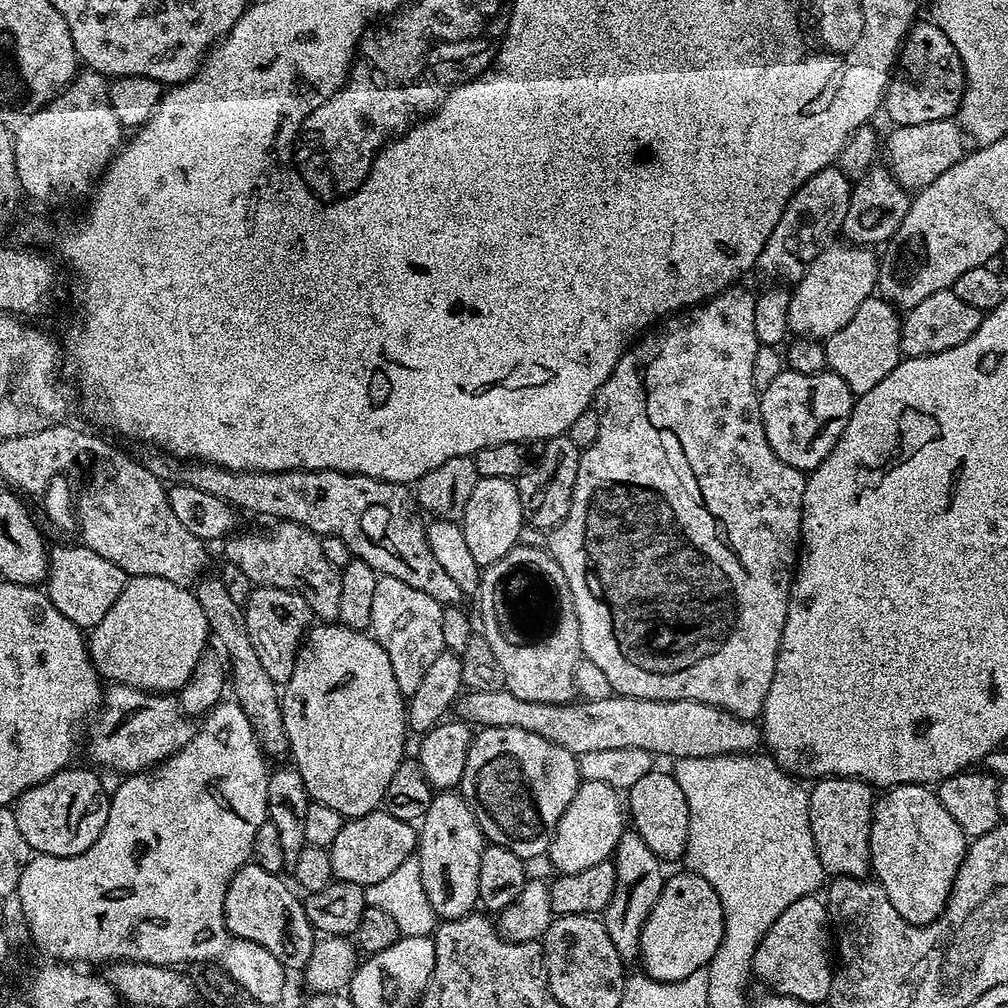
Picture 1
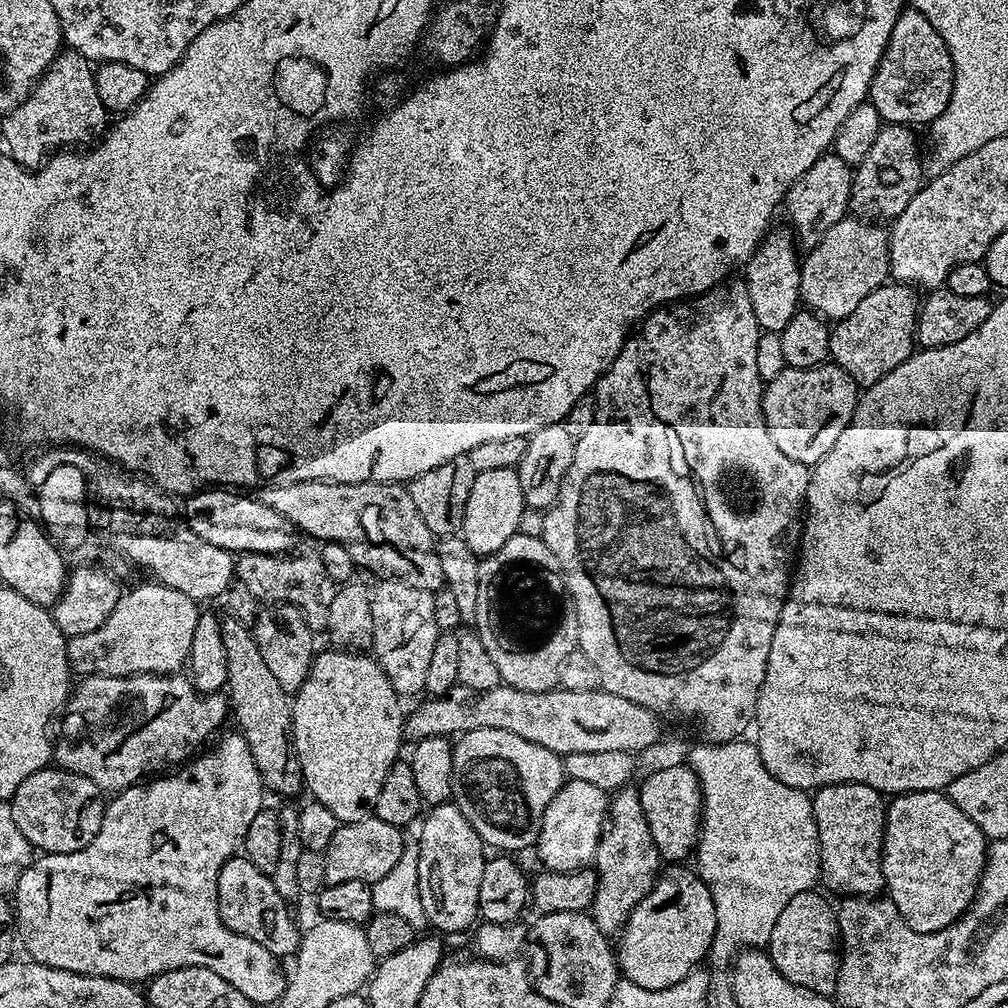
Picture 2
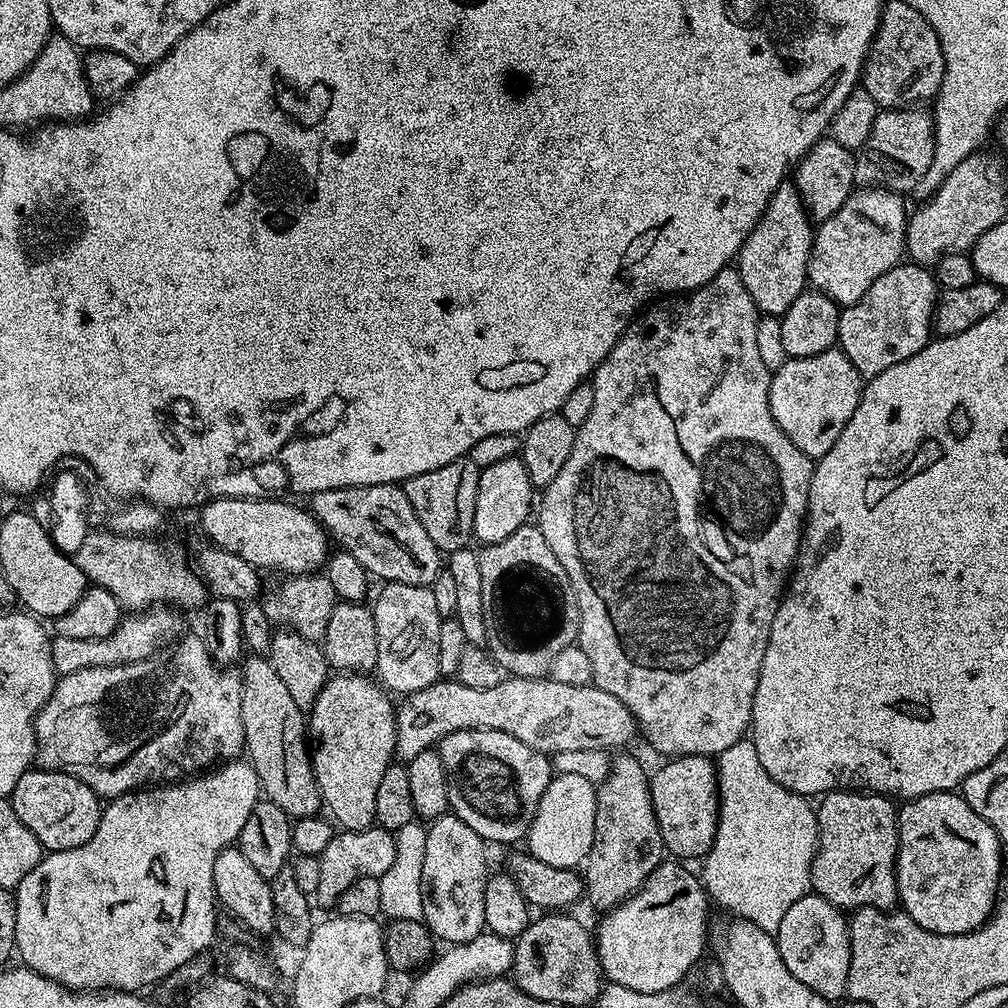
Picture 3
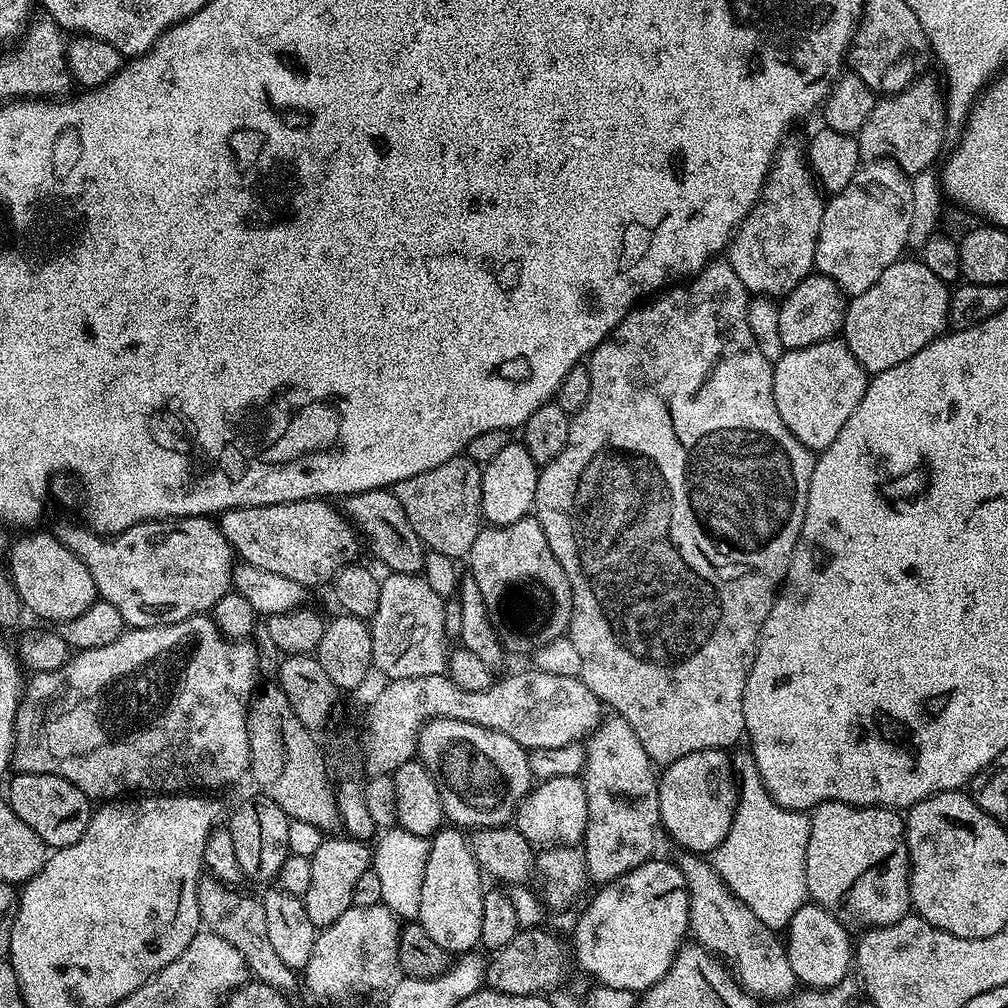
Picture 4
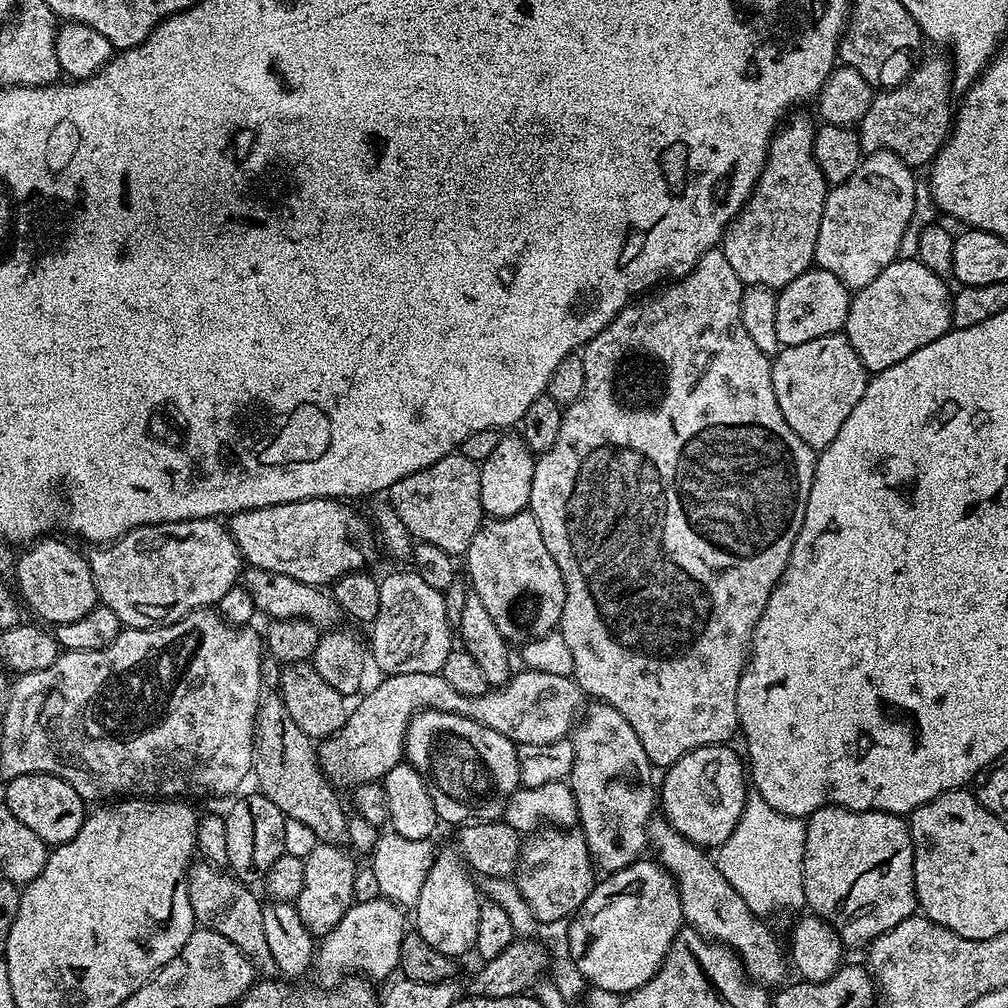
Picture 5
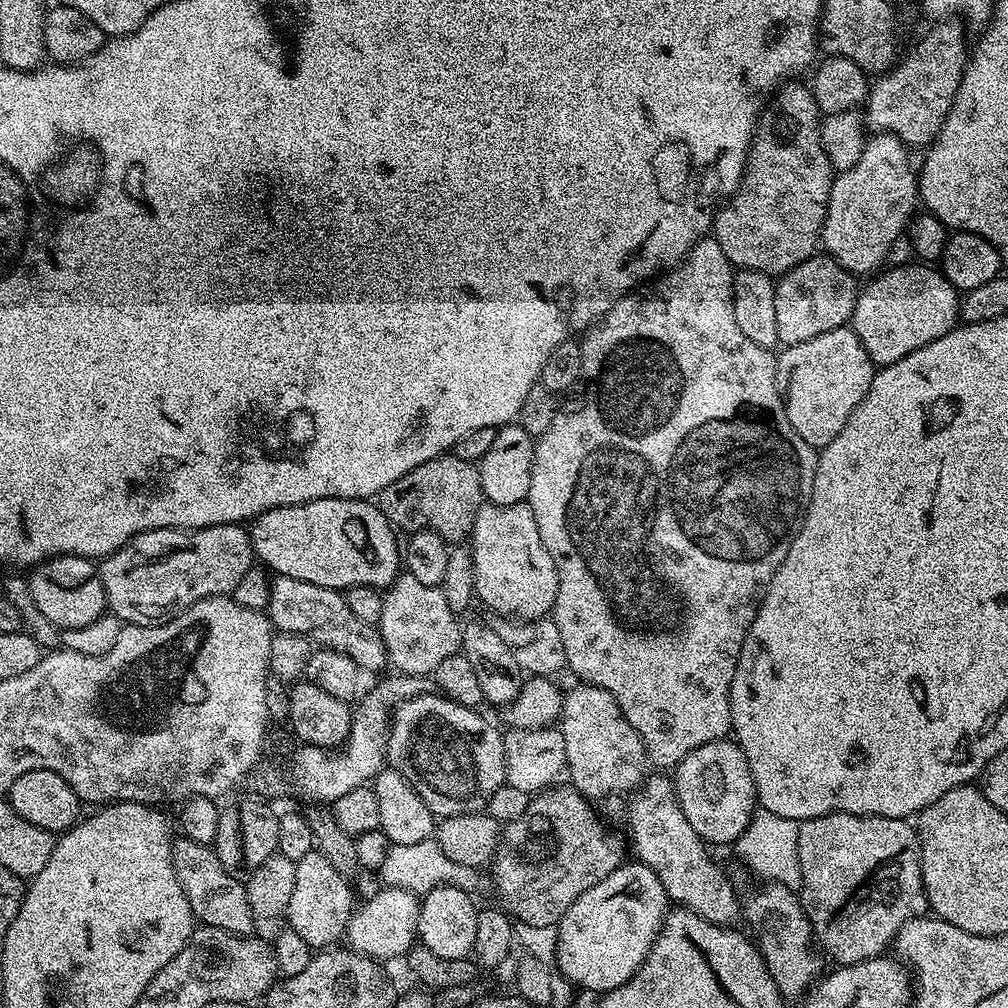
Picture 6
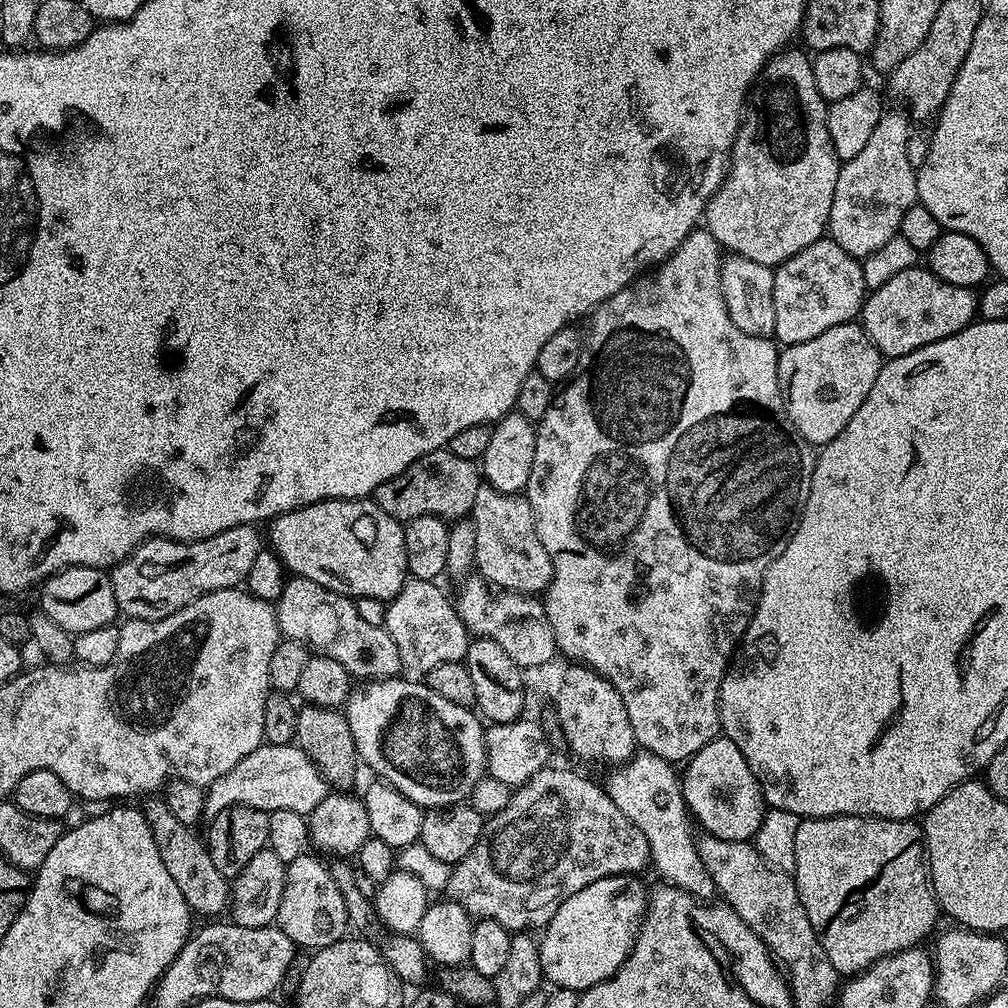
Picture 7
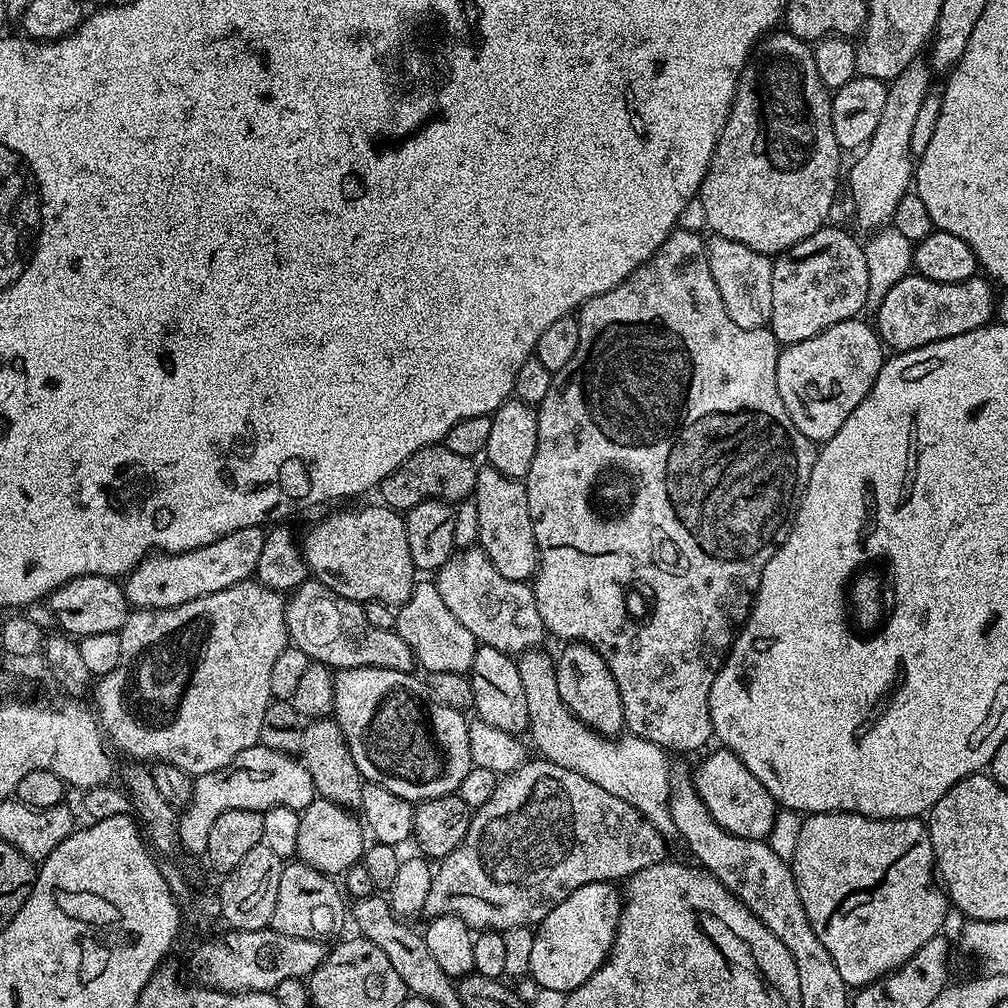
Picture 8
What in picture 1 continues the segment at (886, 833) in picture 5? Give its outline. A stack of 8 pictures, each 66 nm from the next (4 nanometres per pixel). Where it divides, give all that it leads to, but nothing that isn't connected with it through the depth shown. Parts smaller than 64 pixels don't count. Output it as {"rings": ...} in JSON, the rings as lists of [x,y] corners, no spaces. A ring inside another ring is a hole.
{"rings":[[[846,776],[820,778],[811,785],[808,793],[810,826],[816,840],[816,856],[822,862],[829,877],[854,876],[864,878],[869,875],[870,826],[872,825],[873,789],[862,780]]]}

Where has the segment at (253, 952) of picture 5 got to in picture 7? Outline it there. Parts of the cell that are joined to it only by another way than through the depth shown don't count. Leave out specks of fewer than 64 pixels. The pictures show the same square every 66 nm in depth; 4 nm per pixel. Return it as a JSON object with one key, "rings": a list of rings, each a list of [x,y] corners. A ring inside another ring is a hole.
{"rings":[[[148,798],[143,801],[142,811],[154,834],[155,845],[165,863],[166,870],[178,885],[178,890],[186,898],[191,911],[202,914],[218,914],[231,903],[231,885],[210,859],[207,843],[193,833],[189,825],[184,824],[171,814],[163,799]]]}

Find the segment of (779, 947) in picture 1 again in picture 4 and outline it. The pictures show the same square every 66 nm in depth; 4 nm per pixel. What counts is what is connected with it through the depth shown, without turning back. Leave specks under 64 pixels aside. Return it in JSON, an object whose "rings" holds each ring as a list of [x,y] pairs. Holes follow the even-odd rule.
{"rings":[[[815,902],[803,904],[794,918],[790,918],[786,929],[788,961],[801,985],[812,990],[827,990],[845,983],[844,975],[848,968],[850,972],[854,960],[854,940],[844,928],[847,927],[831,912]]]}

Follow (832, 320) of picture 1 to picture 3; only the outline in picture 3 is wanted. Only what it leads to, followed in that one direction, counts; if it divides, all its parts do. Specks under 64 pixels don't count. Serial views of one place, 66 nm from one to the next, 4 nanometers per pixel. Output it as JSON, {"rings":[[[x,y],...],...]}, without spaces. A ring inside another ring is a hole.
{"rings":[[[864,186],[855,189],[851,195],[848,196],[846,202],[833,214],[830,219],[821,221],[815,229],[812,241],[812,257],[808,263],[808,284],[813,289],[822,294],[829,296],[835,304],[841,306],[847,306],[858,302],[858,298],[862,298],[862,294],[866,294],[866,290],[870,290],[870,286],[874,286],[874,282],[878,282],[878,278],[882,278],[882,274],[886,274],[886,270],[890,270],[893,265],[899,263],[903,257],[906,243],[907,243],[907,217],[908,209],[904,206],[905,200],[899,193],[889,192],[887,189],[883,189],[879,186]]]}

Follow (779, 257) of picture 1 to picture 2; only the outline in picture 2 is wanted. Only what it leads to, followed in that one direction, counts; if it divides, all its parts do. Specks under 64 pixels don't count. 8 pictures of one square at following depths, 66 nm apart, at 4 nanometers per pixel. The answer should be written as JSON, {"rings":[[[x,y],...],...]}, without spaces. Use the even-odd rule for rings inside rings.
{"rings":[[[825,154],[817,158],[814,166],[810,166],[810,170],[806,170],[806,174],[802,174],[802,178],[794,182],[794,186],[790,186],[782,208],[783,211],[788,211],[788,216],[792,219],[794,239],[801,249],[815,247],[829,228],[849,215],[853,175],[853,165],[835,154]]]}

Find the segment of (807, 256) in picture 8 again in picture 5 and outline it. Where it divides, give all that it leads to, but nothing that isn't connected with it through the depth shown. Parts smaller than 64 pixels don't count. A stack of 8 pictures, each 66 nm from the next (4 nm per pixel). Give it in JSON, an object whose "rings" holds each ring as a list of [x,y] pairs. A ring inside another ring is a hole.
{"rings":[[[813,266],[807,268],[794,282],[779,289],[777,310],[775,311],[775,329],[781,346],[802,346],[802,342],[810,342],[814,338],[829,336],[840,332],[846,322],[850,289],[830,270]]]}

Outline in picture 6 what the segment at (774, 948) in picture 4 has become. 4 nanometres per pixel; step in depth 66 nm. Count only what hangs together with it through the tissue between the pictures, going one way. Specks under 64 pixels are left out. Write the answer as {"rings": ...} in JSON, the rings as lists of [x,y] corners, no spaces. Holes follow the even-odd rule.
{"rings":[[[649,775],[642,787],[631,797],[632,805],[628,808],[628,818],[632,822],[632,840],[636,843],[636,852],[639,863],[650,866],[654,874],[662,882],[669,901],[673,905],[687,908],[689,912],[698,914],[715,924],[725,926],[735,925],[742,916],[742,900],[736,897],[736,888],[728,881],[728,876],[716,865],[716,860],[711,856],[709,845],[698,834],[694,834],[694,826],[686,822],[686,814],[682,814],[682,806],[676,797],[676,786],[667,775]]]}

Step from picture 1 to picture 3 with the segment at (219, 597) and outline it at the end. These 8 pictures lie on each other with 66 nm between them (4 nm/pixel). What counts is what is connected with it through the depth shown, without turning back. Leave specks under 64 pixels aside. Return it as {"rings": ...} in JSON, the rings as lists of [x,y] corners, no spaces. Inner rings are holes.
{"rings":[[[245,655],[238,671],[242,682],[242,730],[246,760],[256,772],[261,793],[290,818],[317,815],[322,801],[312,769],[310,744],[306,739],[305,713],[298,702],[290,698],[290,690],[286,690],[282,678],[278,678],[278,670],[274,670],[271,659]]]}

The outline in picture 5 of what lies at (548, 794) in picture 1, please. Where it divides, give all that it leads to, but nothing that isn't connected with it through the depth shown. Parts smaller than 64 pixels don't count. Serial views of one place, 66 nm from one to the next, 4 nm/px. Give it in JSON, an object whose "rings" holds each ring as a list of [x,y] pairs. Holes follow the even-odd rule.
{"rings":[[[429,708],[412,717],[404,739],[404,755],[407,763],[413,764],[430,785],[430,796],[437,817],[448,824],[463,826],[469,822],[494,820],[504,815],[508,799],[516,793],[520,783],[520,753],[517,745],[498,730],[490,730],[465,716],[439,712]]]}

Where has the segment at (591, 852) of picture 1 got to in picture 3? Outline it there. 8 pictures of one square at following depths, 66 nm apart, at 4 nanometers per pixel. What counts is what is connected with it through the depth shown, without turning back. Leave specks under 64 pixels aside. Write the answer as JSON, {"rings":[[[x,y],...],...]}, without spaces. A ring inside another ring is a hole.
{"rings":[[[556,774],[546,788],[546,794],[536,807],[526,837],[527,851],[546,866],[579,869],[587,861],[594,846],[594,820],[596,818],[596,789],[578,774]]]}

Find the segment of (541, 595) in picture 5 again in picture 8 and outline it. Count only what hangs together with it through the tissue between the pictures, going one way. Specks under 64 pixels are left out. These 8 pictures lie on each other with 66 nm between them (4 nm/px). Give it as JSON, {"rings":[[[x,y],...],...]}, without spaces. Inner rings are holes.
{"rings":[[[491,466],[477,467],[474,497],[478,508],[478,546],[490,558],[494,570],[498,570],[502,578],[531,581],[540,555],[536,549],[524,480],[510,478]]]}

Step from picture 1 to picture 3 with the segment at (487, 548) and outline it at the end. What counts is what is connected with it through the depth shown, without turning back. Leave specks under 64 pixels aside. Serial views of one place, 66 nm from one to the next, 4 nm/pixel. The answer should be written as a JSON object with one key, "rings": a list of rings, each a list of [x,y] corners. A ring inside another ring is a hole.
{"rings":[[[519,455],[502,458],[502,462],[494,462],[494,466],[480,469],[478,478],[478,498],[474,510],[473,537],[481,545],[502,542],[502,538],[510,538],[514,530],[525,527],[529,523],[528,515],[533,515],[534,489],[530,482],[530,474],[526,474],[526,466]]]}

